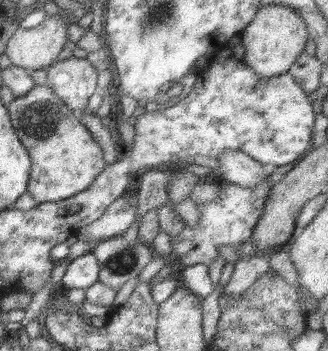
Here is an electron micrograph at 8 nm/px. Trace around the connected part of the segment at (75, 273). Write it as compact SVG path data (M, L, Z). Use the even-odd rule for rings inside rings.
M88 252L73 259L66 268L60 287L66 291L73 288L89 289L99 280L98 258L93 252Z

